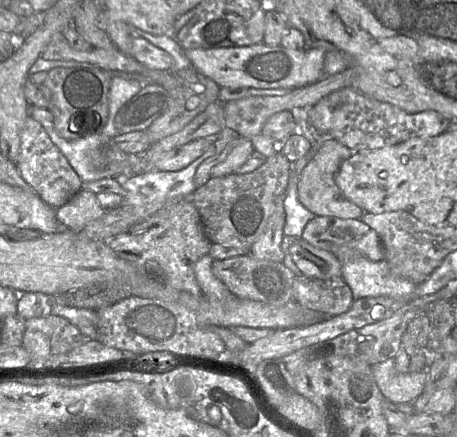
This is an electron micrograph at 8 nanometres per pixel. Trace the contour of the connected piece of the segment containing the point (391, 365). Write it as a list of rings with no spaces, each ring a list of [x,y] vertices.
[[[395,358],[372,367],[375,381],[385,399],[396,405],[408,405],[422,393],[429,375],[427,370],[398,373]]]

